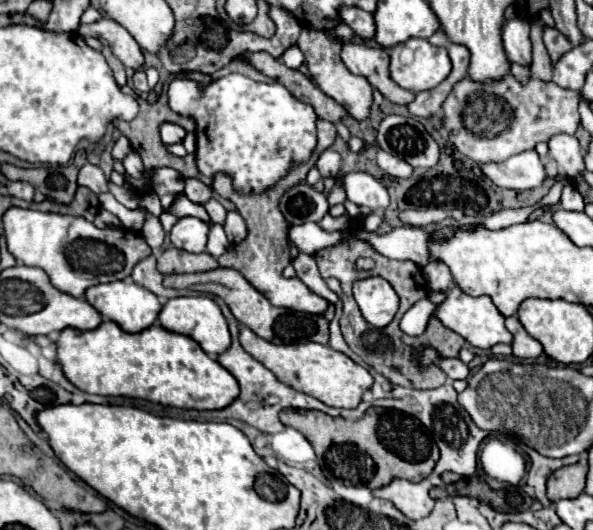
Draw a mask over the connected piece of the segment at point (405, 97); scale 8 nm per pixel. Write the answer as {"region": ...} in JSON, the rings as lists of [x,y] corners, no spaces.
{"region":[[[344,42],[342,44],[342,62],[352,74],[364,76],[376,90],[384,94],[394,104],[410,104],[414,100],[414,92],[400,88],[390,78],[390,54],[384,48],[368,48],[364,44]]]}

